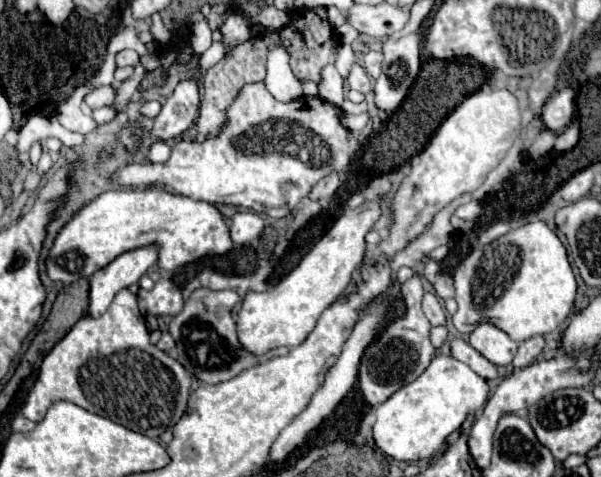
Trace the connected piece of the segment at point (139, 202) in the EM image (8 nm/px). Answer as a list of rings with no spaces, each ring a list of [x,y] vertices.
[[[163,188],[111,190],[81,208],[59,232],[47,260],[47,274],[55,282],[71,284],[79,278],[89,278],[119,254],[141,246],[157,246],[159,268],[175,272],[203,256],[227,254],[233,248],[233,242],[223,214],[209,202],[171,194]]]

